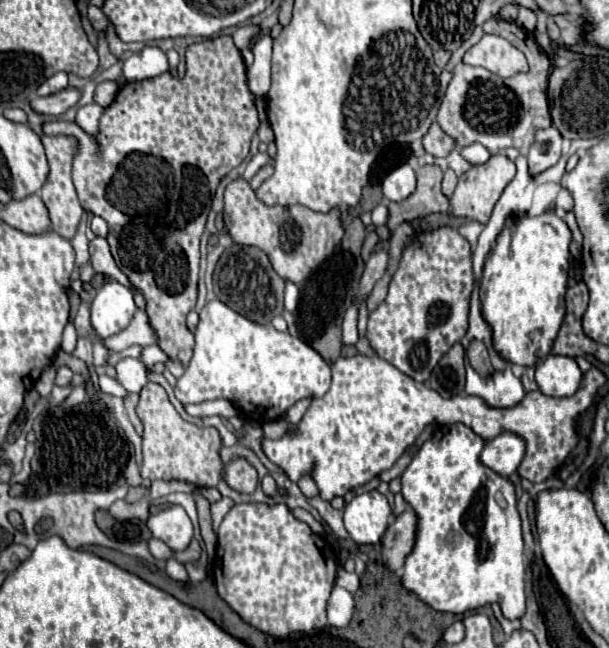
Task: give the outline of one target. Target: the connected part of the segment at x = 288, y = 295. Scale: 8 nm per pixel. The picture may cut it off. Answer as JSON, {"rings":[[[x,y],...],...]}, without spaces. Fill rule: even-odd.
{"rings":[[[287,283],[287,287],[285,287],[285,309],[293,313],[297,309],[297,301],[299,301],[299,289],[297,289],[297,285]]]}

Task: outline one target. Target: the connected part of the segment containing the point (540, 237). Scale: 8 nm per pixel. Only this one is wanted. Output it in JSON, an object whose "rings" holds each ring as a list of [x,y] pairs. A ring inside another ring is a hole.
{"rings":[[[555,209],[539,217],[523,217],[513,225],[507,225],[499,235],[491,257],[485,261],[481,279],[481,313],[493,329],[493,349],[505,357],[505,361],[521,367],[535,367],[543,361],[553,347],[557,329],[565,317],[565,291],[568,288],[569,243],[571,231]]]}

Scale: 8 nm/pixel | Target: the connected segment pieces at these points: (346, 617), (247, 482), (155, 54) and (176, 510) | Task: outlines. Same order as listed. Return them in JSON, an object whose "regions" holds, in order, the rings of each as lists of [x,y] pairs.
{"regions":[[[[335,587],[327,603],[327,619],[333,627],[347,627],[353,617],[353,595],[343,587]]],[[[239,459],[227,465],[227,483],[233,489],[241,493],[253,493],[257,487],[257,481],[259,481],[257,471],[245,459]]],[[[145,47],[143,53],[133,53],[123,61],[123,77],[127,81],[151,79],[169,71],[167,57],[159,47]]],[[[171,505],[147,521],[153,537],[167,543],[173,551],[183,551],[193,539],[193,525],[183,507]]]]}

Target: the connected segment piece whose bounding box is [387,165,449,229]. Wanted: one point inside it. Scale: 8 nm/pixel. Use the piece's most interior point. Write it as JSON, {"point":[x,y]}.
{"point":[428,198]}

